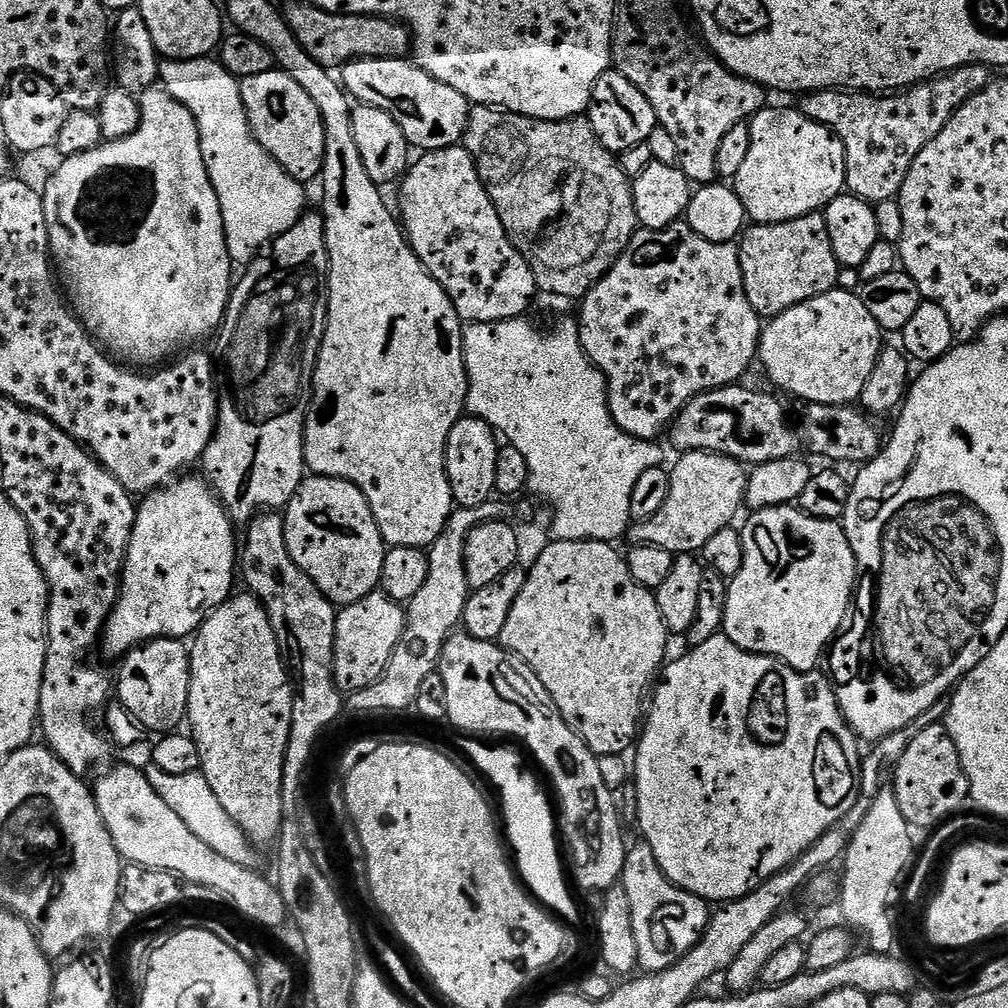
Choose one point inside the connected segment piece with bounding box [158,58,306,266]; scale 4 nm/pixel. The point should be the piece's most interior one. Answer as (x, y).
(259, 201)

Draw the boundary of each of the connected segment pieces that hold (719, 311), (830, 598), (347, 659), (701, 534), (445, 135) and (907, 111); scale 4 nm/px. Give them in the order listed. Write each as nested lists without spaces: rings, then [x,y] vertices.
[[[677,222],[662,230],[640,228],[633,234],[632,240],[616,260],[616,264],[612,269],[583,296],[581,304],[584,305],[580,308],[580,316],[578,315],[580,341],[588,359],[596,365],[604,379],[608,381],[610,414],[623,432],[639,440],[655,441],[657,438],[663,437],[672,421],[676,419],[676,415],[694,397],[701,396],[704,392],[712,392],[715,388],[726,388],[729,384],[743,381],[742,378],[747,374],[752,360],[754,364],[758,356],[762,317],[754,310],[754,306],[750,306],[750,302],[746,298],[746,286],[742,278],[739,247],[735,243],[719,244],[718,242],[710,242],[706,238],[694,234],[694,230],[686,222]]]
[[[779,504],[773,508],[761,508],[751,513],[745,524],[742,524],[740,537],[742,538],[742,570],[738,570],[738,574],[728,585],[728,593],[726,594],[726,610],[724,611],[723,635],[730,638],[730,642],[734,642],[742,650],[753,652],[759,656],[774,656],[783,664],[789,664],[794,670],[799,672],[815,672],[821,666],[820,659],[824,656],[824,651],[828,648],[828,643],[837,636],[845,627],[846,621],[850,616],[850,609],[854,604],[854,593],[858,587],[858,573],[856,570],[856,559],[854,558],[854,550],[850,550],[850,542],[844,533],[843,523],[839,519],[823,520],[822,518],[812,517],[804,512],[799,506],[791,504]]]
[[[382,591],[370,593],[353,604],[345,604],[336,614],[334,638],[334,678],[341,693],[360,692],[366,686],[378,682],[388,668],[394,654],[394,646],[402,638],[405,609]]]
[[[685,452],[679,457],[680,461],[670,468],[670,494],[666,494],[666,502],[654,518],[633,523],[626,536],[632,539],[633,545],[649,544],[662,546],[662,550],[670,550],[673,554],[696,554],[718,534],[718,530],[729,527],[732,520],[743,509],[748,494],[749,469],[739,460],[723,456],[717,452]]]
[[[411,59],[403,60],[351,60],[343,65],[342,83],[344,91],[353,101],[369,104],[378,110],[386,110],[398,126],[402,126],[402,134],[406,134],[409,145],[413,149],[420,148],[421,153],[442,150],[443,148],[455,148],[463,141],[464,131],[468,128],[470,105],[468,99],[454,86],[446,86],[446,82],[438,82],[426,70],[422,70]]]
[[[963,64],[950,72],[944,72],[940,76],[933,76],[930,80],[924,80],[920,84],[914,84],[910,88],[893,91],[891,94],[877,94],[875,92],[861,92],[859,90],[841,90],[839,88],[827,88],[821,92],[809,92],[803,97],[804,100],[798,104],[798,111],[806,118],[810,118],[814,122],[826,125],[836,133],[836,137],[842,142],[842,146],[846,150],[846,188],[851,195],[862,198],[870,205],[878,205],[887,200],[895,200],[902,190],[902,182],[906,180],[906,174],[910,172],[910,166],[914,162],[914,158],[918,158],[920,151],[925,148],[930,141],[942,132],[942,126],[946,126],[946,122],[950,122],[950,118],[970,99],[974,94],[978,94],[982,90],[986,90],[986,86],[991,84],[994,79],[993,69],[987,64]]]

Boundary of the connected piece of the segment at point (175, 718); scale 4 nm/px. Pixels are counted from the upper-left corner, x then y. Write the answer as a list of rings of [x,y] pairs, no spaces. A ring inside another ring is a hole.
[[[180,638],[150,640],[147,644],[133,648],[119,664],[120,677],[115,677],[114,692],[120,705],[149,733],[177,731],[185,723],[188,714],[192,677],[189,645]]]

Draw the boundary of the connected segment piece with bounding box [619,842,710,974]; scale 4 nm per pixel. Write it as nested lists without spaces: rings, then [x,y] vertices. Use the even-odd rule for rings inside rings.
[[[637,842],[625,851],[619,883],[630,897],[630,922],[634,922],[639,967],[648,974],[673,968],[704,935],[704,929],[710,923],[709,901],[668,881],[654,858],[654,850],[643,842]]]

